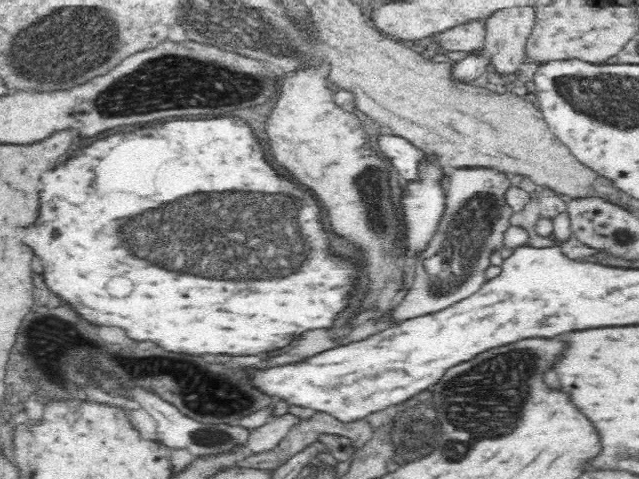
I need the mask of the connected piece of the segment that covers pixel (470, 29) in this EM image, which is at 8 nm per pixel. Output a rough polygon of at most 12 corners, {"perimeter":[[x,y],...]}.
{"perimeter":[[484,21],[451,27],[434,37],[450,52],[484,49]]}

